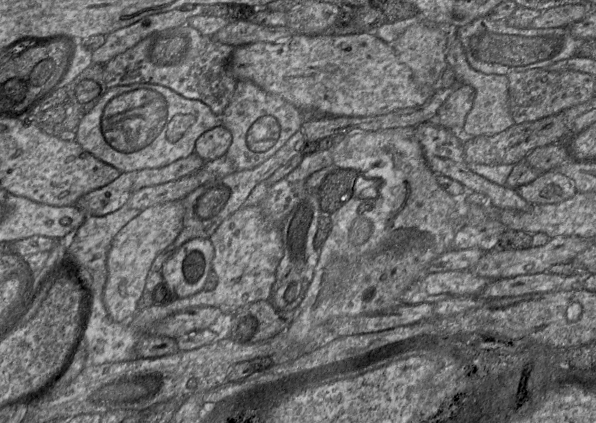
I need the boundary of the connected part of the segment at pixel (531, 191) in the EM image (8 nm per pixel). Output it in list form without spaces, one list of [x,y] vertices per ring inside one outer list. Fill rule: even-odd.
[[[559,170],[541,173],[535,180],[516,188],[517,193],[530,204],[553,204],[574,196],[576,186]]]

